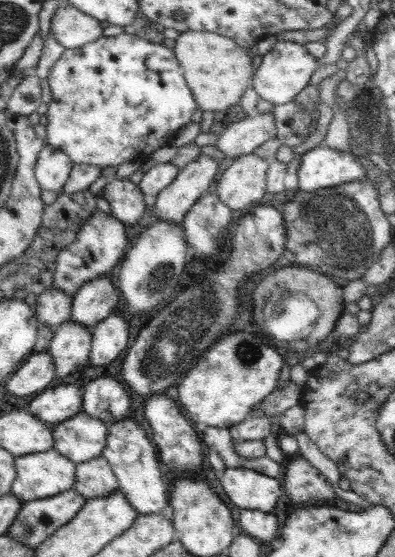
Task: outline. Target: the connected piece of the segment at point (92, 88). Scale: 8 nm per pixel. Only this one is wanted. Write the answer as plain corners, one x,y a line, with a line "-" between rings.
123,32
111,37
102,35
96,41
74,49
65,49
53,66
52,72
48,77
48,83
52,92
52,101
47,103
48,111
46,115
48,125
46,126
46,137
48,137
48,143
54,149
65,153
74,164
98,165
105,168
118,167
124,162
146,161
154,151
171,143
178,132
188,125
188,123
192,122
194,112
199,109
190,88
185,82
182,66
180,66
178,58
176,58
174,50
158,42
146,41
136,34

